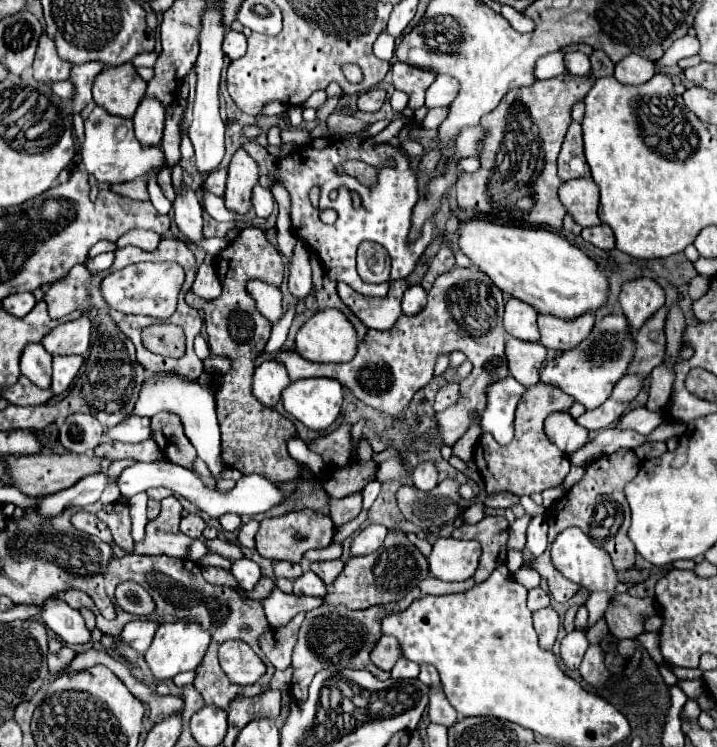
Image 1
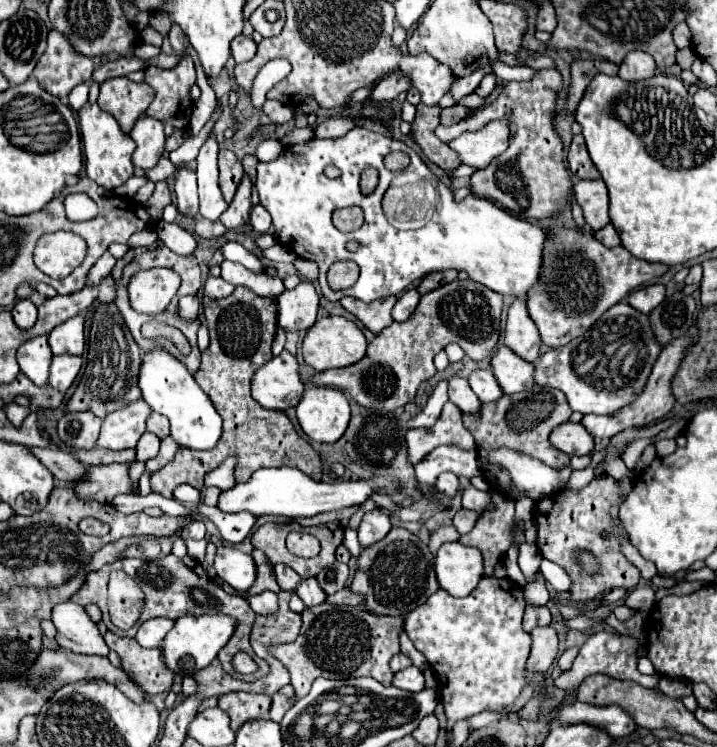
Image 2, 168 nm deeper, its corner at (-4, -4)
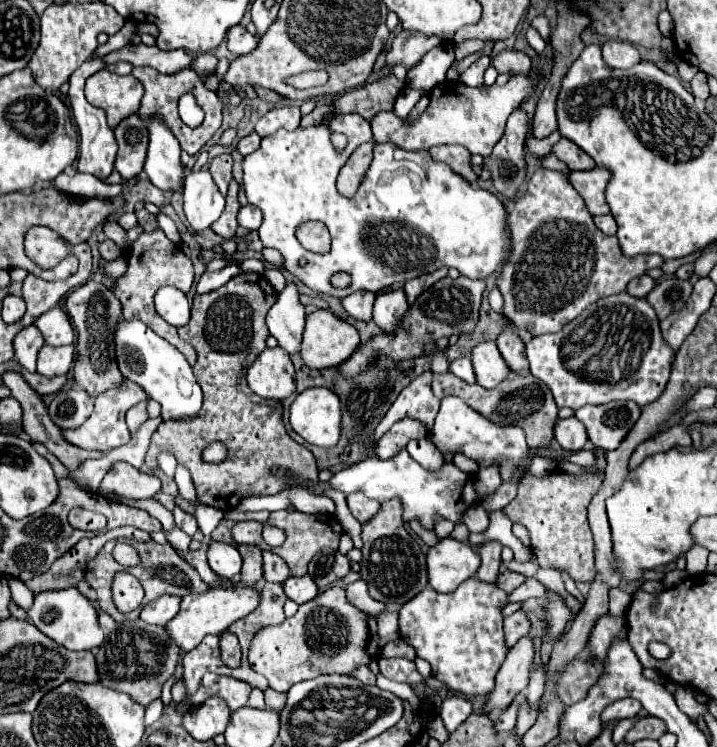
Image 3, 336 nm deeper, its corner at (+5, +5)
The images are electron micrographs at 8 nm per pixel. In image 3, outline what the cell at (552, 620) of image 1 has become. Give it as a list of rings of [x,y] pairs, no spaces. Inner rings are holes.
[[[524,635],[510,649],[506,661],[502,663],[496,675],[494,693],[490,693],[488,703],[484,707],[486,715],[506,709],[512,703],[514,695],[526,689],[532,663],[534,663],[534,641],[530,639],[530,635]]]

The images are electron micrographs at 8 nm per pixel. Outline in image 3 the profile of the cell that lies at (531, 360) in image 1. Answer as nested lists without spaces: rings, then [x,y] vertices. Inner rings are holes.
[[[494,341],[478,343],[472,349],[472,365],[474,365],[478,385],[482,385],[486,389],[492,389],[498,383],[502,383],[504,379],[514,375],[512,369],[508,369],[506,361],[502,359],[498,345]]]

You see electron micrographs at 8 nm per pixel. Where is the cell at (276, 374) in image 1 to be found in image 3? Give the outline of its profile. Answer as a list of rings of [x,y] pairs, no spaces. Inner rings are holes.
[[[282,347],[264,349],[264,353],[258,355],[256,361],[248,367],[246,379],[250,389],[262,399],[266,397],[280,401],[296,393],[294,365]]]

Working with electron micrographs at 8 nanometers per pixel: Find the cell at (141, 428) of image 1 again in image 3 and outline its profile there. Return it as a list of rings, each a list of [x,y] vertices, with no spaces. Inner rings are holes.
[[[124,381],[124,385],[114,387],[114,389],[108,389],[106,393],[98,395],[90,419],[88,419],[84,425],[80,425],[78,429],[64,431],[64,437],[66,437],[66,441],[70,441],[72,445],[78,445],[78,447],[82,447],[82,449],[110,451],[110,449],[114,449],[114,447],[126,445],[126,441],[130,441],[130,433],[128,433],[124,415],[126,415],[126,411],[128,411],[130,407],[134,407],[134,405],[146,401],[146,399],[148,399],[148,395],[140,389],[140,385],[136,385],[136,383],[132,383],[132,381]]]

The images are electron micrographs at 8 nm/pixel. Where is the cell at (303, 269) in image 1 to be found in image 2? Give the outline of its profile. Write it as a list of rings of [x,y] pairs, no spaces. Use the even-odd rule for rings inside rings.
[[[299,282],[291,292],[283,292],[277,298],[279,326],[285,332],[305,332],[315,324],[319,296],[311,282]]]

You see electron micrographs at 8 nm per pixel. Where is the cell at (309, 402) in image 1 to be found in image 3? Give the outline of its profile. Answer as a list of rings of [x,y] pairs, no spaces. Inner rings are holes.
[[[310,387],[290,407],[292,429],[318,447],[334,447],[340,437],[340,399],[326,387]]]

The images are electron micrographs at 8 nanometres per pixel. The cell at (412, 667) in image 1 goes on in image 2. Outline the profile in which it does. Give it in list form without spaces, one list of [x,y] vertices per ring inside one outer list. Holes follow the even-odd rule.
[[[409,666],[405,670],[395,672],[393,676],[393,686],[407,690],[407,692],[419,692],[425,688],[425,678],[423,672],[417,666]]]

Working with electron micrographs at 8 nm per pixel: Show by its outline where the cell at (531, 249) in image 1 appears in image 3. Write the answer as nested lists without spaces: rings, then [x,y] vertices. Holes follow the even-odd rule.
[[[348,113],[348,115],[338,115],[338,117],[334,117],[334,119],[330,121],[328,127],[326,127],[326,125],[314,125],[314,127],[306,127],[306,129],[300,129],[300,127],[298,127],[296,131],[280,129],[278,133],[270,135],[270,137],[264,137],[262,143],[260,143],[260,147],[258,147],[254,153],[250,153],[250,155],[244,157],[244,191],[246,191],[248,203],[256,205],[256,207],[264,213],[262,225],[260,225],[260,229],[258,229],[260,239],[262,239],[264,247],[274,247],[274,249],[278,249],[278,251],[282,253],[282,257],[284,257],[284,267],[286,267],[292,275],[296,275],[302,283],[306,283],[306,285],[308,285],[312,291],[316,291],[316,293],[332,295],[332,297],[342,299],[342,297],[346,297],[346,295],[350,295],[350,293],[356,293],[356,291],[360,291],[360,289],[378,293],[378,291],[384,289],[384,287],[390,287],[390,285],[394,285],[394,283],[404,283],[404,281],[414,279],[414,277],[420,277],[420,275],[424,275],[424,273],[432,273],[432,271],[436,271],[436,269],[440,269],[440,267],[456,267],[456,269],[460,271],[460,275],[470,277],[470,279],[488,279],[490,275],[496,273],[496,269],[500,269],[500,267],[510,259],[512,239],[510,239],[510,227],[508,227],[508,211],[506,211],[506,207],[502,205],[502,201],[500,201],[494,193],[490,193],[490,191],[486,191],[486,189],[472,187],[466,179],[462,179],[460,175],[456,175],[446,163],[434,161],[434,159],[430,157],[428,151],[404,151],[404,149],[396,147],[394,143],[374,143],[374,159],[372,159],[372,165],[370,165],[370,169],[368,169],[368,173],[366,173],[366,177],[364,177],[364,181],[362,181],[362,185],[360,185],[360,189],[358,189],[358,193],[356,193],[352,199],[342,197],[342,195],[336,191],[336,177],[338,177],[340,169],[344,167],[344,163],[348,161],[348,157],[352,155],[352,151],[354,151],[358,145],[362,145],[364,141],[372,141],[372,139],[374,139],[374,137],[372,137],[370,123],[368,123],[364,117],[358,117],[358,115],[354,115],[354,113],[352,113],[352,115]],[[332,131],[348,135],[348,147],[346,147],[342,153],[336,153],[336,149],[332,147],[332,141],[330,141],[330,133],[332,133]],[[312,219],[314,219],[314,221],[322,221],[322,223],[330,229],[330,235],[332,235],[332,249],[330,249],[326,255],[318,255],[318,253],[312,253],[312,251],[304,249],[304,247],[298,243],[298,239],[296,239],[296,227],[302,225],[302,223],[306,223],[306,221],[312,221]],[[302,257],[308,261],[306,267],[300,267],[300,265],[298,265],[298,261],[300,261]],[[336,271],[346,271],[346,273],[352,277],[352,283],[350,283],[346,289],[336,289],[336,287],[330,285],[330,277],[332,277]]]

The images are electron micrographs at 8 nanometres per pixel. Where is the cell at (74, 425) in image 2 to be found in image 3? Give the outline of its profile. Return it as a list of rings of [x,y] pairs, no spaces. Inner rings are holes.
[[[78,387],[62,389],[60,393],[56,393],[56,397],[48,407],[50,419],[64,431],[80,427],[90,417],[92,409],[94,409],[94,399]]]

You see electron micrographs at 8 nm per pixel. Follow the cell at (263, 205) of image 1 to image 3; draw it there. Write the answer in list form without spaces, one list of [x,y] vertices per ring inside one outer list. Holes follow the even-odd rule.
[[[244,205],[238,211],[238,225],[242,225],[248,231],[256,231],[262,223],[262,211],[254,205]]]

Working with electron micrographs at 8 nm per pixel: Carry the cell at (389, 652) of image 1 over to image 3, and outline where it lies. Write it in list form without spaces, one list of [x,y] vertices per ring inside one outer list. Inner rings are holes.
[[[396,639],[396,641],[390,641],[384,645],[382,649],[382,657],[404,657],[404,659],[416,659],[416,653],[410,645],[406,645],[406,641],[402,639]]]

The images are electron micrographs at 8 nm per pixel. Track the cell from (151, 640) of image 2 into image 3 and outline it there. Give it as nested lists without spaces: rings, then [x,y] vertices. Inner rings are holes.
[[[170,595],[160,597],[158,601],[152,601],[142,607],[140,619],[150,625],[166,625],[178,613],[178,605],[180,597],[170,597]]]

